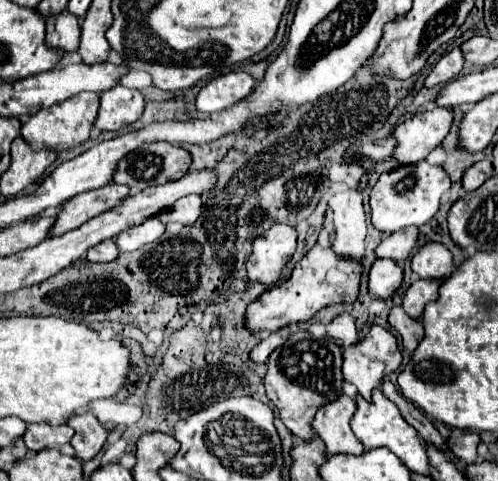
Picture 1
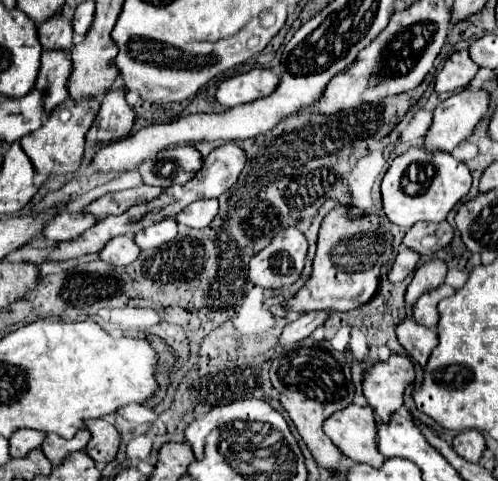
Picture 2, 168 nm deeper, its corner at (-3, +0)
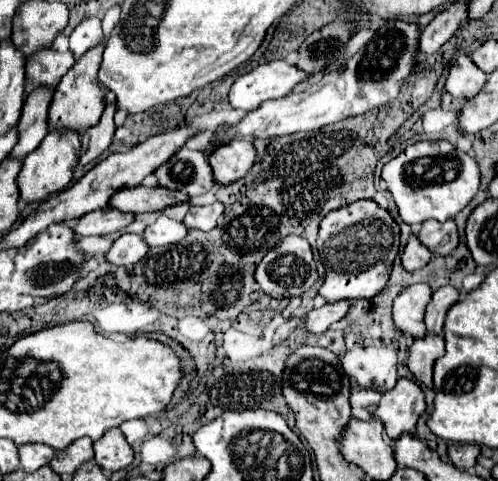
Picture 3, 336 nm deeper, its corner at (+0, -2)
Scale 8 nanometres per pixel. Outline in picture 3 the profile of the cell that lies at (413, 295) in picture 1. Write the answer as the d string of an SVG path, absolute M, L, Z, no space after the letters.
M446 285L446 287L440 287L432 293L432 299L426 307L426 327L430 333L436 333L436 335L442 335L442 327L444 327L444 317L448 313L448 309L458 301L460 293L452 287L452 285Z

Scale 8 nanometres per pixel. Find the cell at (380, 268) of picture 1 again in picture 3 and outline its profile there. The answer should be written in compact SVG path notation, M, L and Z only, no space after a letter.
M412 235L408 239L408 245L402 253L402 265L406 271L416 271L422 269L428 261L432 259L432 253L420 243L420 239L416 239L416 235Z

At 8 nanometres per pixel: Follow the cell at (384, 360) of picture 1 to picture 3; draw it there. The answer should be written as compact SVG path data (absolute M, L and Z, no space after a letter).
M398 379L392 391L382 393L374 415L382 419L386 435L390 439L398 439L402 433L416 433L416 423L424 411L426 401L420 385L410 379Z

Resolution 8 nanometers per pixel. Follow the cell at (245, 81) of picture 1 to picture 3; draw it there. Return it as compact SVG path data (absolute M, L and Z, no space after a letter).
M284 59L258 65L250 73L236 79L230 89L230 103L236 109L252 111L268 99L282 99L306 79L306 71Z

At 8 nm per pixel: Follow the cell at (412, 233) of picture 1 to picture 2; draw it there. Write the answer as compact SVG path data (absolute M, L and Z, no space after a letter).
M447 221L417 223L415 227L407 229L407 233L403 237L403 245L423 257L429 257L435 251L443 249L451 239L453 239L453 229Z

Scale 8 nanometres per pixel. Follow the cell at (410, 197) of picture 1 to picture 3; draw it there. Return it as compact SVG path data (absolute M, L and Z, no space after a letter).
M420 141L388 161L382 179L398 205L402 221L414 225L428 219L446 221L460 213L478 193L480 169L472 155L456 149L450 141Z

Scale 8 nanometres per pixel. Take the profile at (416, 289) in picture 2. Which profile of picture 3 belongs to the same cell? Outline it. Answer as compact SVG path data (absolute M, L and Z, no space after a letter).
M424 283L410 285L394 299L394 327L396 331L404 335L412 335L414 339L422 339L428 329L424 325L424 311L428 305L428 299L432 295L432 289Z

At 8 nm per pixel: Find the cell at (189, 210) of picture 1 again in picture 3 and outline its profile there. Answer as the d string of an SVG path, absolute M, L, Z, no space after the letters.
M220 201L212 203L212 205L190 205L186 217L184 217L184 225L190 229L200 229L200 231L212 231L216 227L218 217L224 213L224 205Z

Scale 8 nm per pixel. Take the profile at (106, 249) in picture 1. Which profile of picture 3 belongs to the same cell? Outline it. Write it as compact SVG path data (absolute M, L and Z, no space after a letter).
M126 233L126 235L120 235L112 249L106 253L106 259L112 263L112 265L134 265L138 263L144 255L148 253L148 245L142 241L140 235L132 235L132 233Z

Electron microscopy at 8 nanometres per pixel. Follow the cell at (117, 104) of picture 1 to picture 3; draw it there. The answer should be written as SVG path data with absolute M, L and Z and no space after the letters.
M114 103L106 105L102 119L94 127L82 133L82 149L80 149L80 159L78 159L80 165L92 163L110 147L112 137L114 137L114 113L116 113L116 105Z

